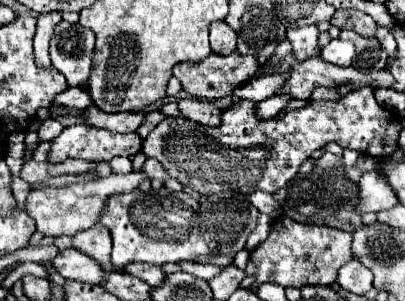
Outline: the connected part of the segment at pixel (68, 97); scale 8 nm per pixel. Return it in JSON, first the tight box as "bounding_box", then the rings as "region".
{"bounding_box":[53,87,93,111],"region":[[[69,87],[65,93],[59,93],[53,103],[65,105],[65,107],[75,107],[79,111],[85,111],[87,107],[93,105],[89,93],[83,87]]]}

